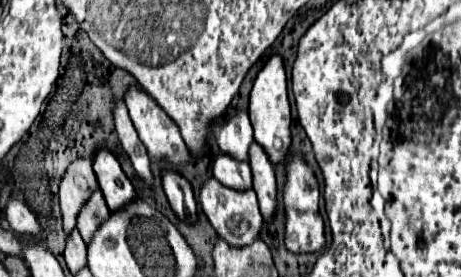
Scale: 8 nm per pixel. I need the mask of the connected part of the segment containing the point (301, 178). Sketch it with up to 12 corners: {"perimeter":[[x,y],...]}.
{"perimeter":[[301,157],[283,189],[291,253],[325,247],[319,185]]}

